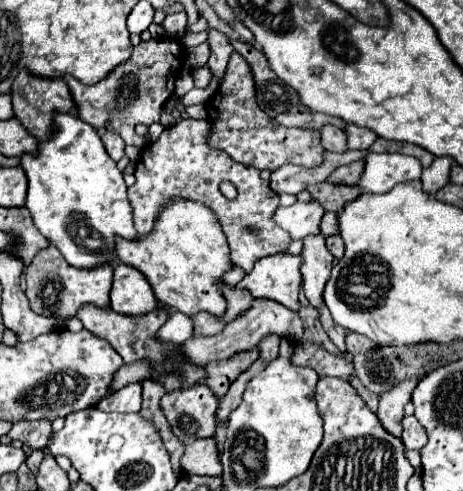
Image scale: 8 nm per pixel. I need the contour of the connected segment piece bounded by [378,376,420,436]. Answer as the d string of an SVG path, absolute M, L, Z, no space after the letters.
M412 376L410 380L398 382L394 388L390 388L390 392L382 392L382 396L378 396L378 420L394 436L400 436L402 432L400 420L404 416L404 406L410 402L418 382L420 376Z

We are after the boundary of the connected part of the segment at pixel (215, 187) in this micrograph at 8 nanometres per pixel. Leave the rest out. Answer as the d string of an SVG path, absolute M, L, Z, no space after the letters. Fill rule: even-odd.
M188 118L166 128L154 144L148 144L136 166L136 182L128 188L128 198L134 210L134 228L140 236L152 230L152 222L162 204L170 202L174 196L184 200L194 200L206 204L222 224L228 238L230 260L250 272L256 260L262 256L284 252L290 244L290 236L272 222L272 214L278 208L278 194L272 192L260 180L260 170L238 164L222 150L214 150L207 144L210 124L207 120ZM222 182L232 182L238 190L234 200L228 200L220 192Z

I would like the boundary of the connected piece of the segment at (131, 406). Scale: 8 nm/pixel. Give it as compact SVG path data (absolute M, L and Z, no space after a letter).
M136 382L106 396L106 400L100 400L98 408L104 412L138 412L140 404L142 404L142 386Z

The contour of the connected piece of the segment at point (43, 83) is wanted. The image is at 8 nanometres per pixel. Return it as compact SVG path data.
M24 68L18 72L18 76L14 78L12 84L12 110L14 116L22 122L22 126L36 136L38 140L46 140L50 134L50 124L52 124L52 114L54 112L72 112L74 110L74 102L70 98L70 90L68 86L62 82L62 78L42 78L42 76L34 76L30 72L26 72Z

